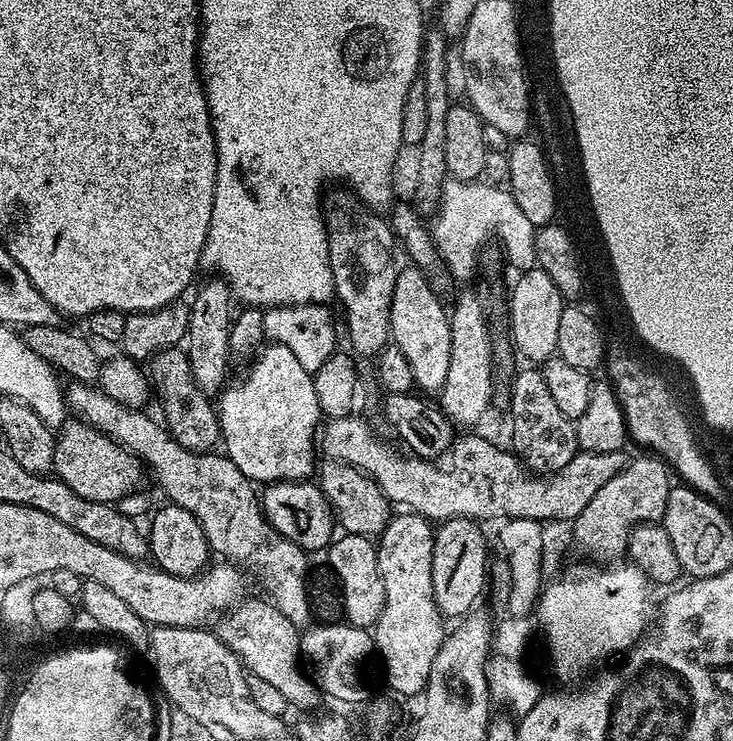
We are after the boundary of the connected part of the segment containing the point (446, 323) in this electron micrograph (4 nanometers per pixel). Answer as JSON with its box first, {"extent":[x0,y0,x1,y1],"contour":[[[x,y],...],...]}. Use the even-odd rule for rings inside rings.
{"extent":[389,264,452,394],"contour":[[[413,264],[403,265],[397,271],[391,300],[389,335],[410,363],[415,385],[419,389],[421,387],[421,391],[428,390],[434,394],[445,384],[450,366],[452,326],[447,307],[444,308],[427,279],[429,277],[424,270]]]}

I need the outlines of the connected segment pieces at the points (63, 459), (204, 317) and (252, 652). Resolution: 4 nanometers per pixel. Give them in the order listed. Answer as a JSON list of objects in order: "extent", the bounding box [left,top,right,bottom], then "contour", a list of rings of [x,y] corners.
[{"extent":[52,422,146,504],"contour":[[[83,422],[65,423],[55,437],[56,452],[53,455],[52,467],[55,475],[74,494],[86,498],[90,502],[112,504],[118,502],[126,494],[137,491],[146,480],[145,465],[128,449],[120,447],[115,440],[105,436],[103,432]]]},{"extent":[186,278,234,398],"contour":[[[222,278],[208,280],[196,293],[191,293],[192,302],[187,305],[189,324],[186,337],[188,365],[196,379],[196,385],[210,398],[219,397],[225,387],[224,375],[228,372],[230,359],[229,342],[234,319],[234,297],[228,283]]]},{"extent":[218,599,322,710],"contour":[[[245,599],[236,605],[231,612],[227,613],[219,621],[218,635],[220,641],[230,649],[240,659],[240,663],[251,675],[265,679],[271,682],[277,690],[282,690],[282,698],[286,698],[293,709],[306,708],[302,710],[315,709],[316,703],[322,700],[321,693],[318,691],[315,679],[307,671],[300,669],[300,660],[302,664],[302,649],[300,647],[301,629],[296,627],[294,622],[290,621],[280,609],[276,608],[272,602],[266,600]]]}]

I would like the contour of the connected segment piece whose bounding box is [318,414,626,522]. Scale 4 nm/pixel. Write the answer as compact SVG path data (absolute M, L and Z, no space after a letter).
M353 414L350 416L343 416L337 420L328 420L323 425L322 431L318 436L318 448L321 453L329 460L338 460L342 464L349 464L357 468L359 472L365 472L366 475L374 481L376 485L384 492L386 499L393 505L404 504L405 509L411 510L418 516L423 516L429 522L443 522L445 520L453 520L454 518L469 517L477 522L485 522L484 520L496 520L495 522L503 522L505 520L513 520L514 518L530 518L531 520L539 520L541 522L549 522L548 520L568 520L567 522L575 521L578 514L582 514L582 510L586 510L586 502L590 502L590 498L594 498L594 494L598 494L598 490L602 490L602 486L606 486L606 482L610 482L610 478L614 478L614 474L618 474L624 468L626 463L626 456L623 451L607 452L606 454L598 454L597 452L586 452L583 450L577 451L574 458L570 458L570 462L566 462L566 466L562 466L562 470L553 472L548 475L533 474L520 463L519 456L513 454L511 451L505 450L503 452L500 448L495 448L490 441L484 436L464 436L453 439L451 447L445 450L438 457L438 462L435 459L421 458L411 454L403 454L399 456L382 437L376 436L376 432L364 420L359 420L359 415Z

